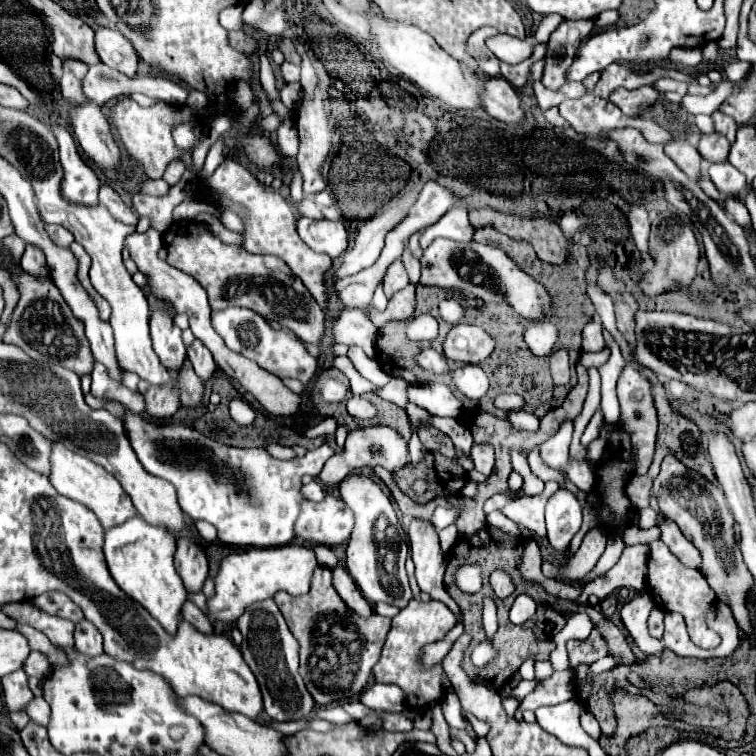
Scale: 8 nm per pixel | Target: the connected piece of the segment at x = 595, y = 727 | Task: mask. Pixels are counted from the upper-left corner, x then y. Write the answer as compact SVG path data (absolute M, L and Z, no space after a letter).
M587 709L581 711L581 725L593 739L599 739L599 723L591 711L587 711Z

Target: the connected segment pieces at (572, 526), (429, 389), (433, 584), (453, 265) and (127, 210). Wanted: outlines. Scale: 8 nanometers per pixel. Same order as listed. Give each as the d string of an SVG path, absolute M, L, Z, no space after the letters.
M559 489L553 497L549 497L545 509L547 539L557 553L563 553L569 547L573 535L579 531L581 511L583 505L575 499L573 493L565 489Z
M443 383L411 385L409 387L409 399L413 403L417 403L419 407L427 409L431 415L459 417L463 413L463 403Z
M411 519L409 529L409 545L411 557L415 563L415 577L421 591L429 593L433 599L447 603L451 597L443 589L443 575L445 575L445 553L441 551L437 529L431 521L425 519Z
M443 237L435 239L423 251L421 283L435 287L457 287L469 295L475 295L477 299L483 299L485 303L507 303L531 323L543 321L553 303L547 289L531 275L521 271L503 249L477 243L459 243Z
M101 185L101 187L99 187L99 203L105 205L107 211L109 211L117 221L123 221L123 223L127 223L127 225L135 225L137 219L139 219L137 213L135 213L131 207L127 207L127 205L121 201L121 197L119 197L109 185Z

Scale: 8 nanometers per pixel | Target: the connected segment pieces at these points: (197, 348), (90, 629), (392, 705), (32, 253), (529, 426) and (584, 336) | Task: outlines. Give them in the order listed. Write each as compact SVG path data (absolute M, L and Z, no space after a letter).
M195 339L193 345L187 349L187 357L191 359L195 373L197 373L203 381L211 379L213 373L217 371L217 365L215 365L215 361L213 361L213 357L211 357L211 351L209 351L201 341L197 341L197 339Z
M87 619L79 621L79 623L75 625L73 637L75 637L75 647L77 647L81 653L87 653L87 655L91 655L91 657L103 653L101 633L97 631L97 627L95 627L91 621L87 621Z
M375 683L359 695L359 701L375 711L401 713L405 709L405 693L397 685Z
M27 245L21 257L21 265L35 275L45 275L45 253L39 247Z
M521 410L509 412L507 420L522 430L535 431L539 427L539 419L535 415Z
M593 321L593 323L585 325L585 329L581 333L581 345L583 345L583 351L601 351L601 349L605 349L601 323Z

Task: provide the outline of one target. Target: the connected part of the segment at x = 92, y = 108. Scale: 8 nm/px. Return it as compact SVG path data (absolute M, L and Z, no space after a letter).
M97 103L71 109L71 127L81 149L103 169L121 169L121 151Z

